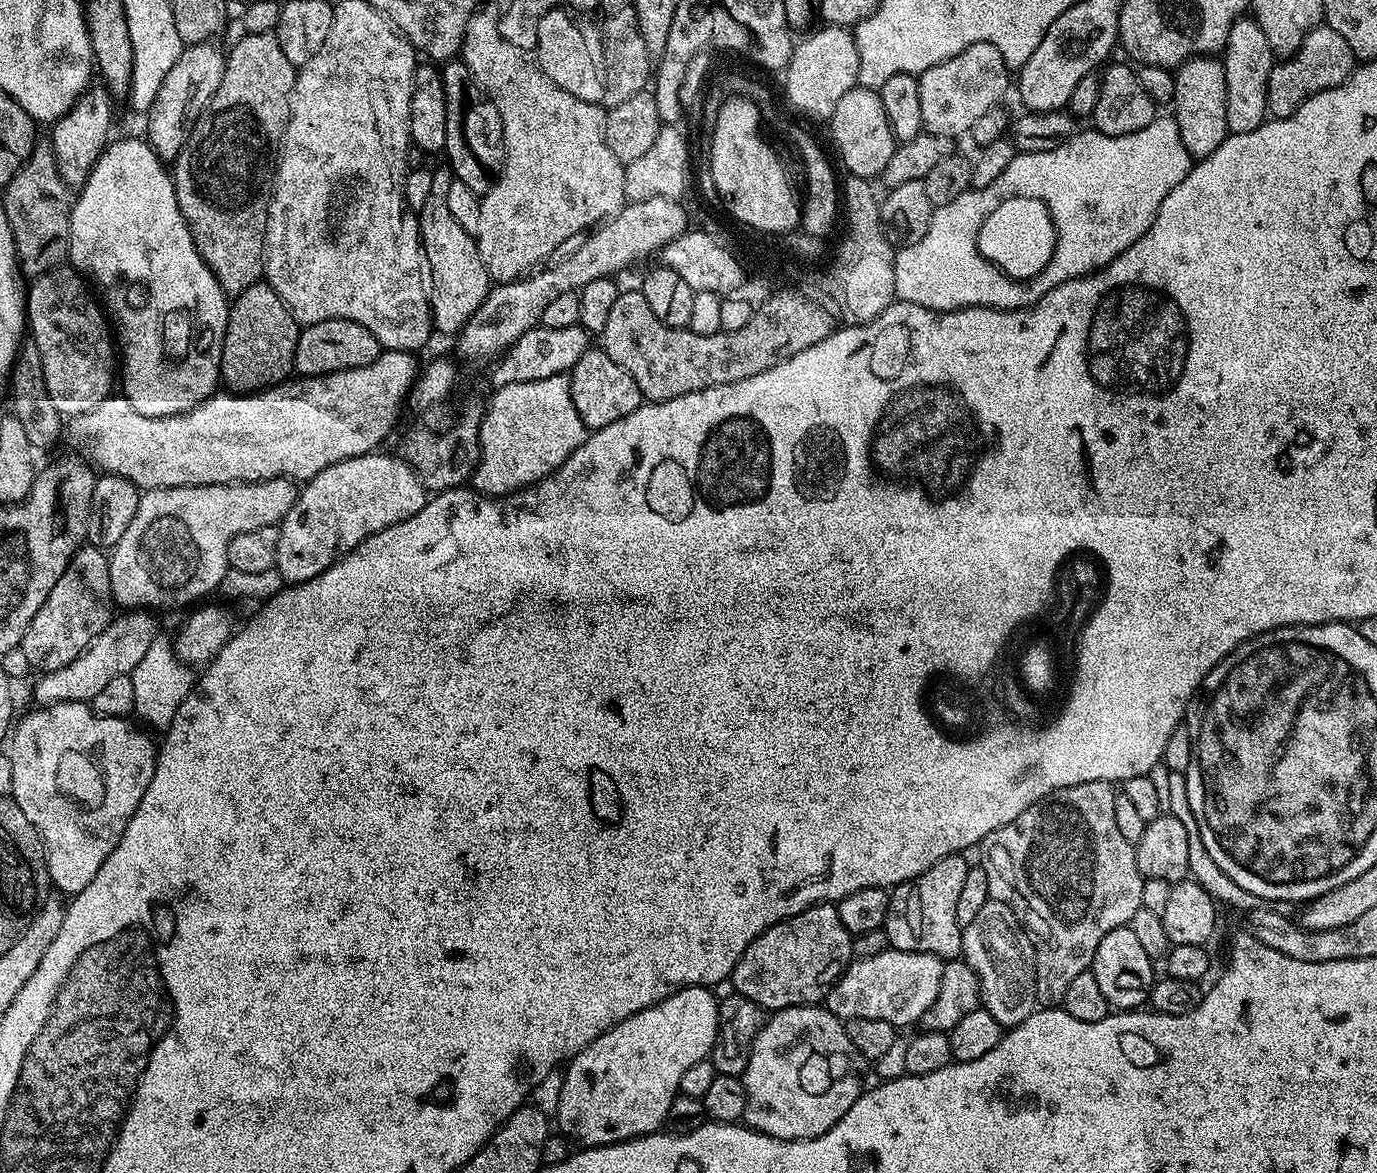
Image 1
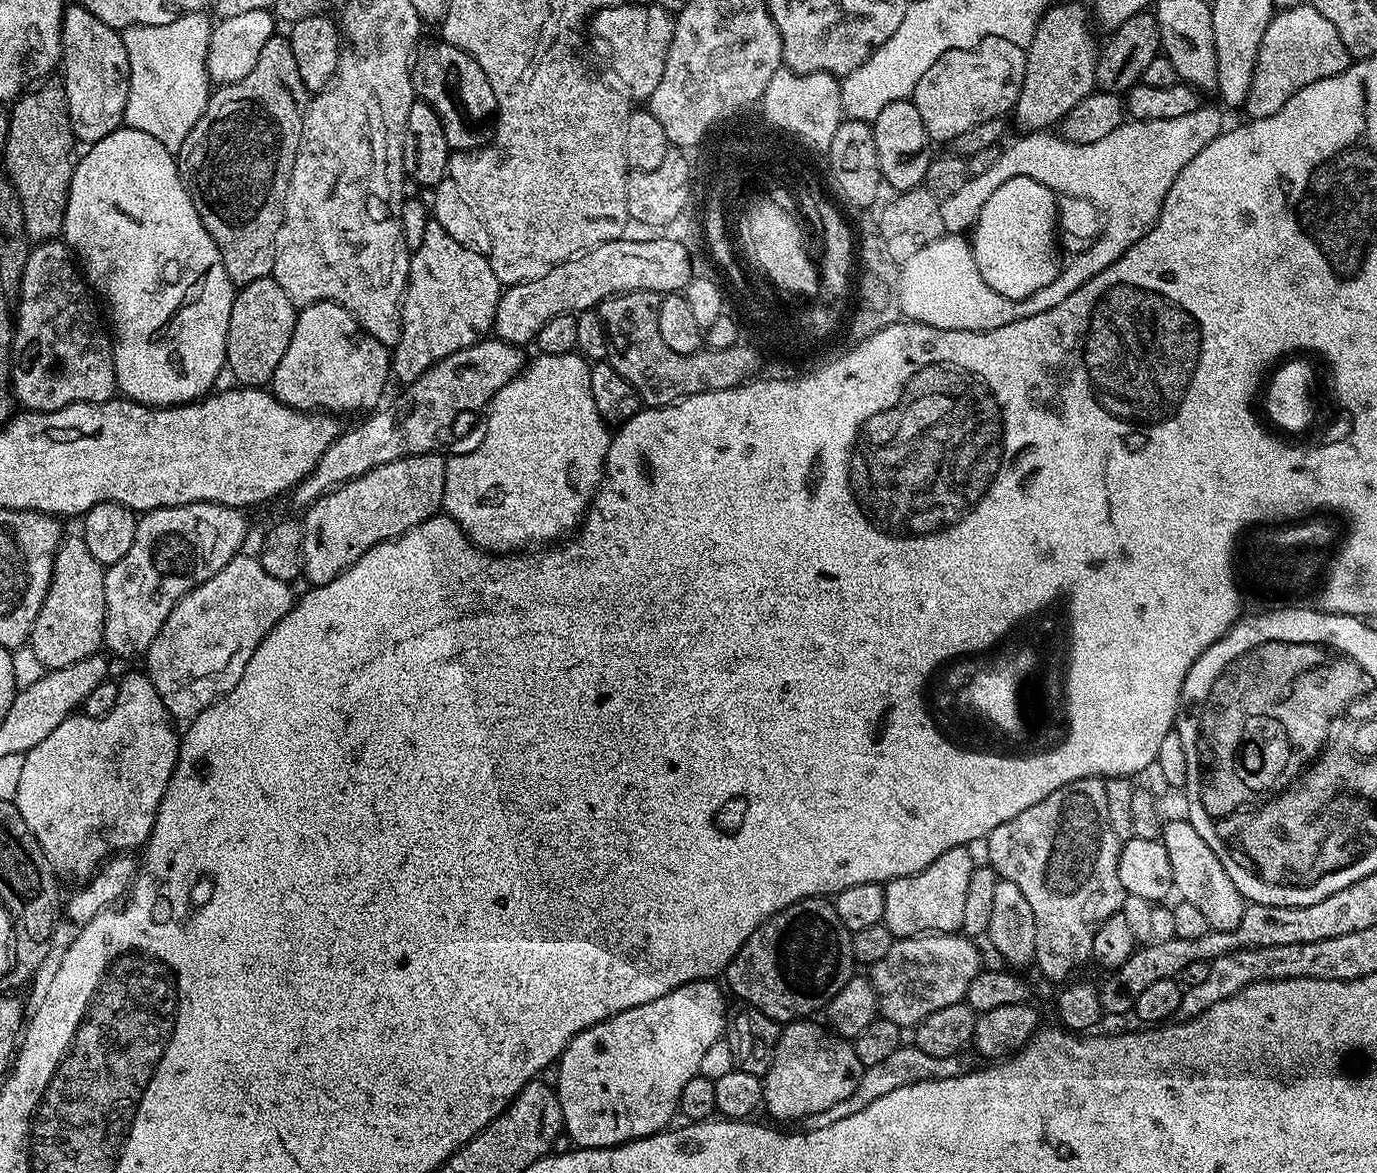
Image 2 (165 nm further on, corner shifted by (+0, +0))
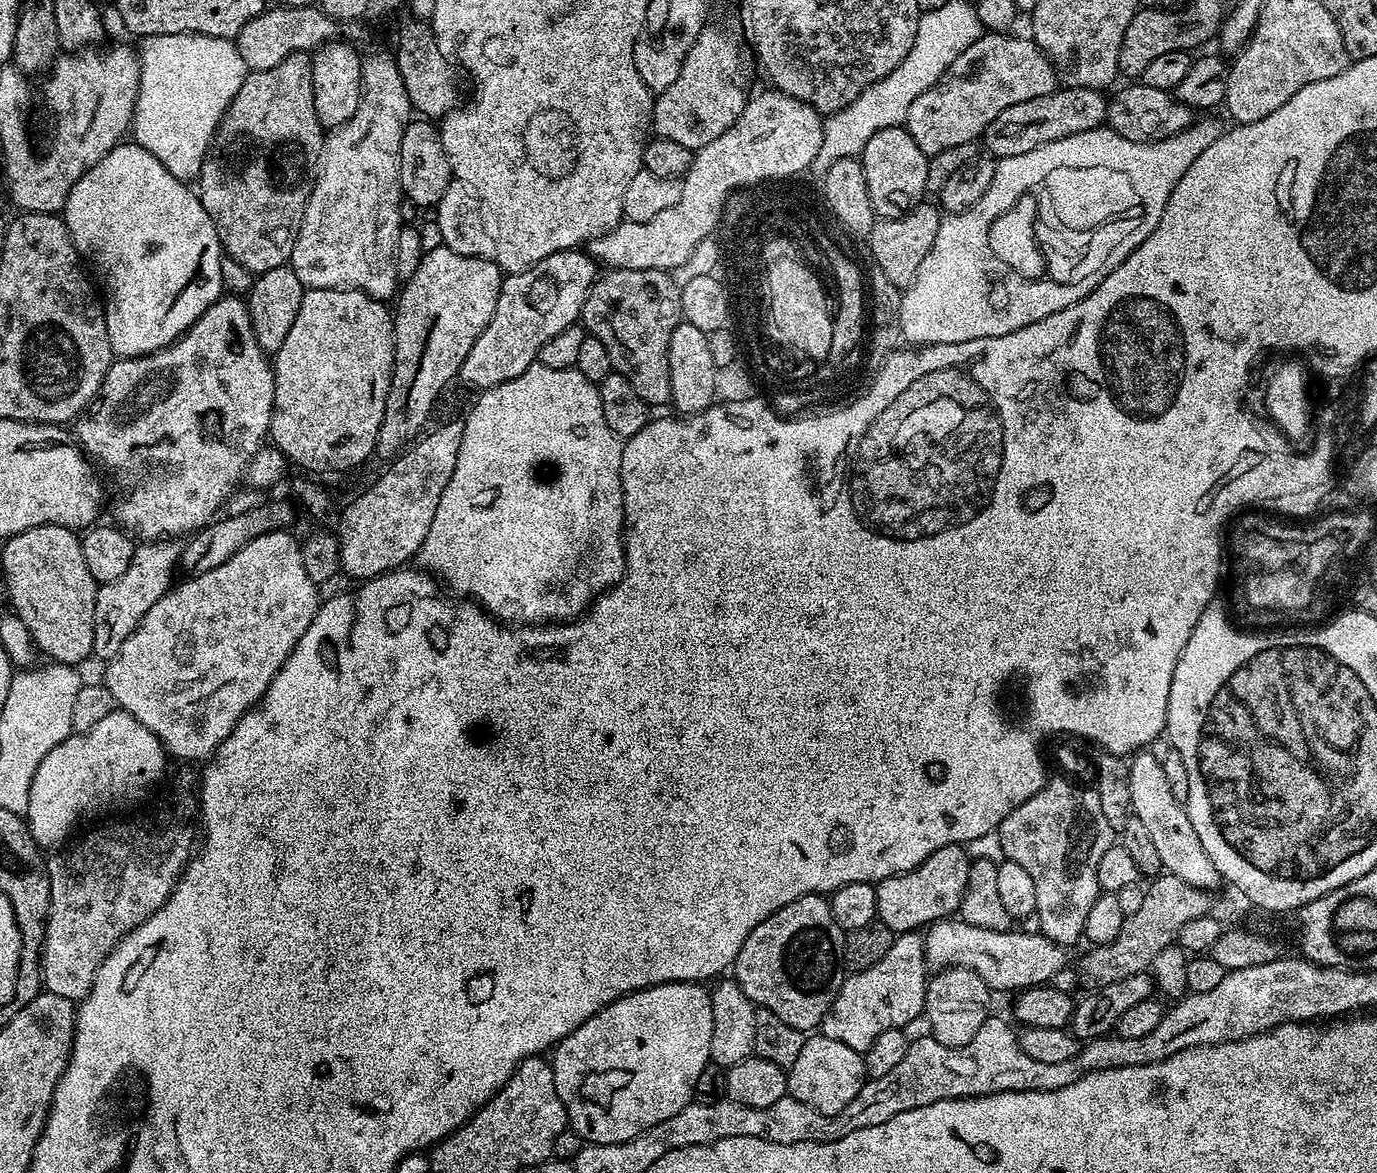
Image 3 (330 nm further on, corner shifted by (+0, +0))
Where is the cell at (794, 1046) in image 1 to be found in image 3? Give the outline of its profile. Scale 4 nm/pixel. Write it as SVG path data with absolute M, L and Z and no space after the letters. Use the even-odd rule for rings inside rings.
M812 1034L805 1039L798 1059L787 1073L788 1095L827 1116L846 1110L846 1106L858 1098L858 1090L862 1090L866 1079L863 1055L822 1034Z

